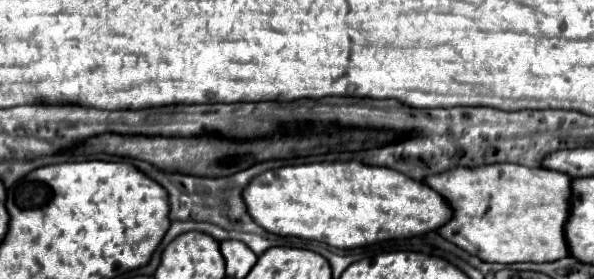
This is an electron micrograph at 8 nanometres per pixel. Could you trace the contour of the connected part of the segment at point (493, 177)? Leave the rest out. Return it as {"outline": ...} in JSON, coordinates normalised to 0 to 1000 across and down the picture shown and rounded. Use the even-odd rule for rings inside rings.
{"outline":[[[830,584],[810,599],[766,599],[736,627],[715,634],[715,663],[736,685],[759,742],[763,778],[736,821],[736,835],[776,885],[779,900],[823,943],[874,943],[874,935],[938,935],[955,914],[948,806],[955,792],[961,634],[924,606],[891,606],[867,584]]]}

